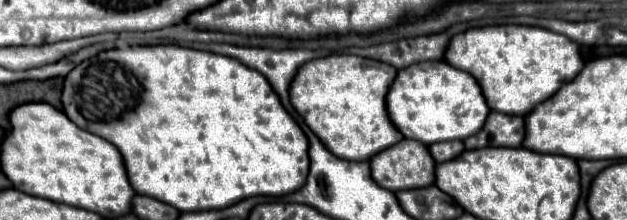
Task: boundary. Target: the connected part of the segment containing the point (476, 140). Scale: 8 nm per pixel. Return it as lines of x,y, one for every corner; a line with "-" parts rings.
490,112
480,132
464,140
466,148
486,148
486,146
510,146
518,148
524,140
524,118

